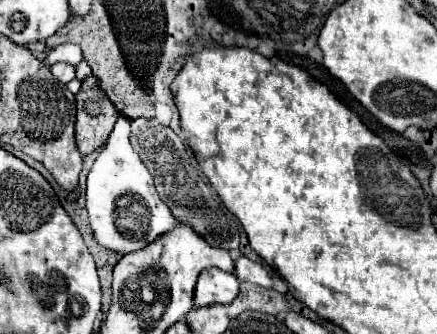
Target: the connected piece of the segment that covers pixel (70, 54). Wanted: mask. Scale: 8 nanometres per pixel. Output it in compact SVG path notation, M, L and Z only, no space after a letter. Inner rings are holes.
M39 42L39 44L35 44L35 48L49 52L49 56L47 56L47 64L49 64L49 66L55 64L55 62L67 62L67 64L77 66L77 64L83 60L81 48L79 48L77 44L61 44L61 46L49 50L49 48L45 48L43 42Z

